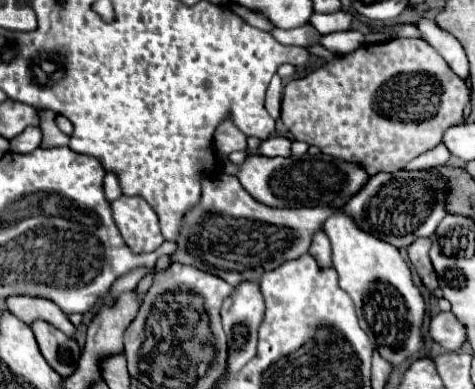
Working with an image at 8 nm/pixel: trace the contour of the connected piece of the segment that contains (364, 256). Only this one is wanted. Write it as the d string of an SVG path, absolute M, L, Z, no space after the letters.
M342 212L332 214L322 224L322 230L332 244L332 266L338 272L338 284L352 298L360 328L372 338L380 356L390 364L400 364L416 354L422 348L420 328L424 300L414 286L412 272L400 252L392 244L360 230L360 226Z

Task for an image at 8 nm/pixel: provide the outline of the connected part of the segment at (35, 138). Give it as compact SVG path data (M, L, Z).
M28 126L20 136L10 140L10 150L18 152L18 154L28 154L32 150L36 150L40 146L42 140L42 132L38 126Z

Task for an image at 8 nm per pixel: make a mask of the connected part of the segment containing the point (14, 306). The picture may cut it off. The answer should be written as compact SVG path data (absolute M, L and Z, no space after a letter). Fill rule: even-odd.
M8 296L4 300L6 308L16 314L22 322L26 324L32 324L32 320L46 320L46 322L52 322L56 328L60 328L64 334L70 334L74 336L76 328L74 324L66 318L66 314L60 310L58 304L54 304L52 300L48 298L42 298L42 296Z

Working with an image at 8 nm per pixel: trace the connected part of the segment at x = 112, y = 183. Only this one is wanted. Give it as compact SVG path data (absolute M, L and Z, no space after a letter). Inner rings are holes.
M106 174L106 178L104 178L104 196L106 196L106 200L112 202L112 200L116 200L120 194L122 194L122 192L120 192L118 180L116 180L112 174Z

